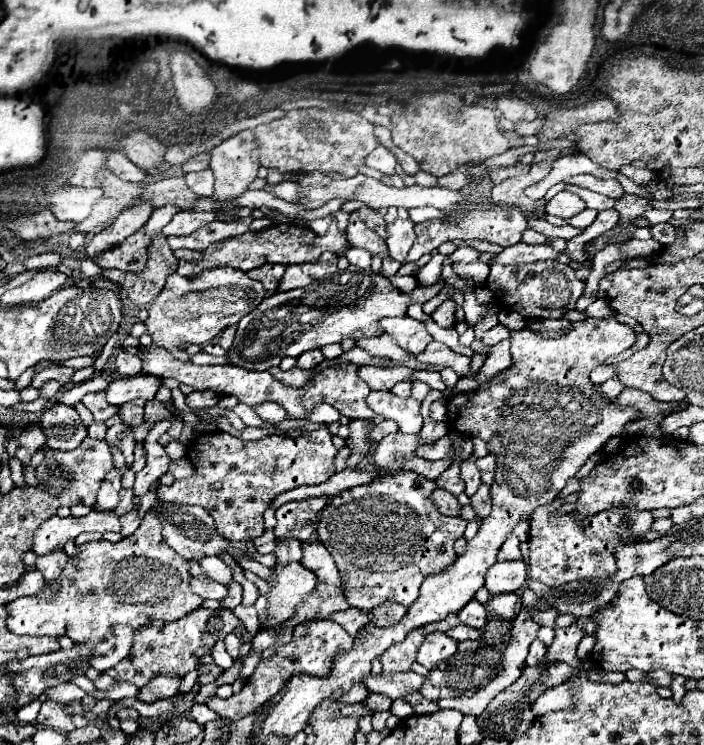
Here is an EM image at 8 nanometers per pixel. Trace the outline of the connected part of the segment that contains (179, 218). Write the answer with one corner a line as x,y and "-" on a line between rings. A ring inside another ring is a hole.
184,210
184,212
178,212
170,224
164,226
162,234
164,236
170,236
170,234
176,234
176,236
182,236
182,234
192,234
194,230
198,230
200,226
206,226
208,222
214,220
214,212
194,212
194,210

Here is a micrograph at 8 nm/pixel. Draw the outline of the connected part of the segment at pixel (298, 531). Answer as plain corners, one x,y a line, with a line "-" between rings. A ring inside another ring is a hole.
308,498
286,502
276,510
278,524
274,528
276,538
298,538
300,542
308,542
316,532
316,524
320,522
320,512
328,504
328,498

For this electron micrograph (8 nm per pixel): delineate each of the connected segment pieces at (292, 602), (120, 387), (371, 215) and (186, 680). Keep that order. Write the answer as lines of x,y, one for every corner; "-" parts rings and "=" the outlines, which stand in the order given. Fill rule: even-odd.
300,562
274,564
274,578
268,582
268,618
262,628
276,628
290,618
300,602
316,588
316,576
306,570
=
138,374
136,378
118,378
108,384
106,398
110,404
116,404
116,406
136,398
154,400
160,386
162,386
162,378
146,376
146,374
=
362,208
362,210
358,210
358,214
360,214
360,218
362,218
362,222
368,226
368,228
372,228
380,238
388,238
388,232
386,232
386,222
384,222
384,218
376,212
376,210
372,210
372,208
=
196,668
195,670
185,675
179,686
179,693
183,692
188,693
192,691
193,687
196,685
196,680
199,676
200,676
200,668

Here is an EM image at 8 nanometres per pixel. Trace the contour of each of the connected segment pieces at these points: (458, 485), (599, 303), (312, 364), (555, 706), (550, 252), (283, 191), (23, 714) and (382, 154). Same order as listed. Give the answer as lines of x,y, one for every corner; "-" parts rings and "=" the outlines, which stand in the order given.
454,462
448,470
444,470
442,476
436,480
436,486
452,492
454,496
462,494
464,492
464,480
460,478
460,464
=
597,299
585,309
585,314
590,318
607,318
614,314
614,310
608,304
606,299
=
316,348
316,350
308,350
302,356
298,356
298,364
296,366
302,368
302,370
310,370
310,368
316,368
322,360
324,360
324,354
=
560,684
556,688
544,690
540,694
540,698
532,704
532,712
536,716
544,716
550,710
564,710
564,708
572,708
574,700
568,694
568,684
=
518,242
514,246
504,248
498,256
494,256
492,262
500,262
500,264
520,264
520,262
538,262
538,260
548,260
548,258
556,258
556,250
548,244
538,244
538,246
530,246
524,242
=
280,182
280,184
276,184
276,186
266,184
264,190
272,192
274,196
278,196
278,198
282,198
282,200
288,200
288,202
296,202
296,200
300,198
300,188
298,188
296,182
=
34,700
32,704
28,704
28,706
24,706
24,708
20,708
18,712
16,712
16,716
18,716
18,720
20,722
34,722
36,720
36,716
38,716
38,710
40,710
40,702
38,700
=
376,146
368,156
366,156
366,166
382,172
382,174
394,174
394,166
396,166
396,158
390,154
390,150
386,150
384,146

